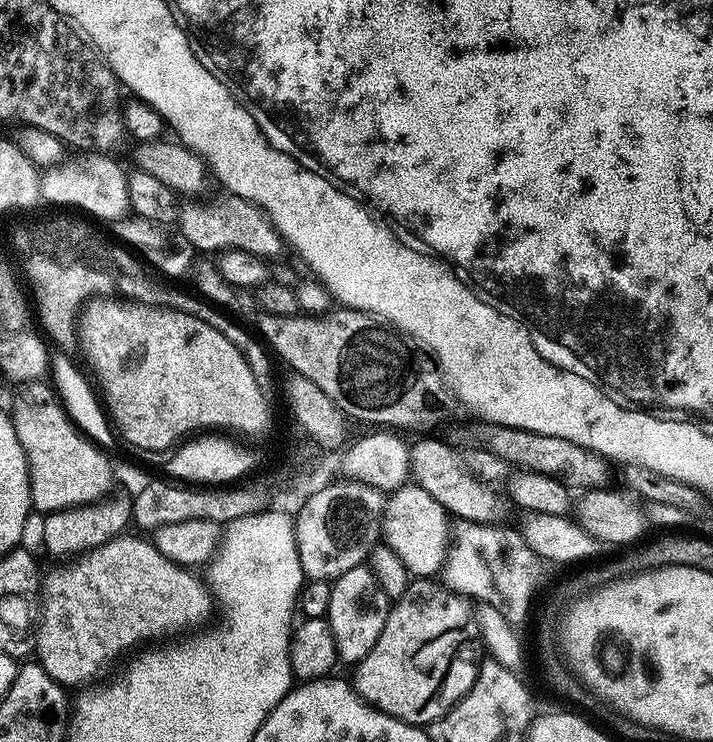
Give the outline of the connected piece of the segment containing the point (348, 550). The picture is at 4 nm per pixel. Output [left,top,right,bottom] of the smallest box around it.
[294,478,385,581]

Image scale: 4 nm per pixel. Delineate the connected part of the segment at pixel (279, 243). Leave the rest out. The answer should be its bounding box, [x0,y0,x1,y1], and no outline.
[178,198,286,258]

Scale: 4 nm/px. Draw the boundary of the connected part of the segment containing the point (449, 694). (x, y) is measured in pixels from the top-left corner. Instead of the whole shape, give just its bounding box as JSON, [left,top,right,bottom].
[355,579,481,726]

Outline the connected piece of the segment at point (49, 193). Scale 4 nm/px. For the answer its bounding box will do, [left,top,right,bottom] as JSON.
[42,154,132,222]

